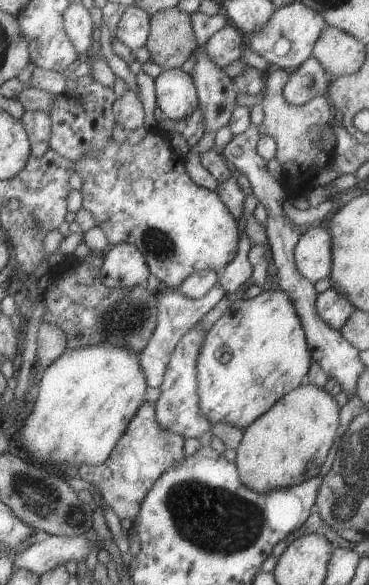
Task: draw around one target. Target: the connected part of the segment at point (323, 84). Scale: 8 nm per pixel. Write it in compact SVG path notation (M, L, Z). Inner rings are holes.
M309 56L299 67L289 72L282 94L289 105L300 106L315 96L326 95L326 89L333 78L321 64Z

